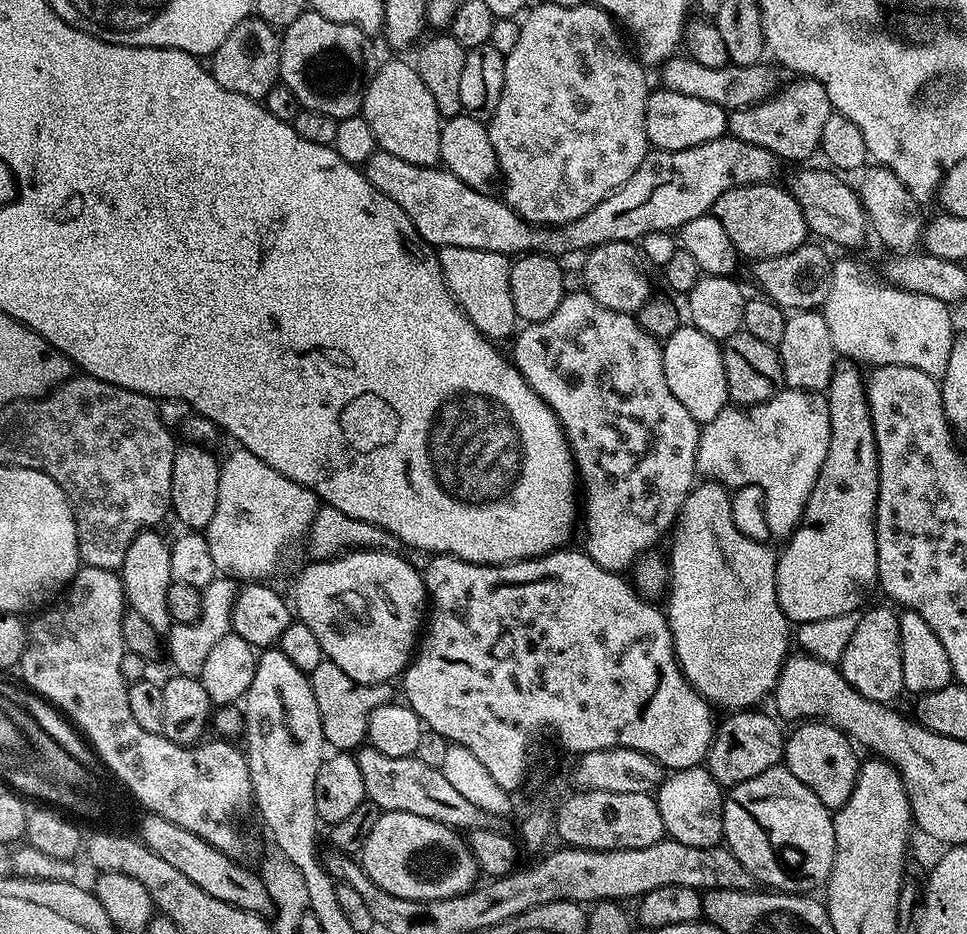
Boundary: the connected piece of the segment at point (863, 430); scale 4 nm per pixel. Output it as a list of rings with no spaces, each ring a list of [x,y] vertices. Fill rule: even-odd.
[[[852,362],[837,363],[830,378],[830,386],[826,390],[828,405],[830,406],[830,450],[826,450],[826,462],[822,462],[822,470],[818,474],[818,482],[814,482],[814,490],[808,499],[808,505],[804,507],[804,517],[800,524],[787,537],[784,553],[779,553],[776,561],[776,593],[778,594],[778,606],[787,614],[789,621],[802,625],[806,622],[814,622],[816,619],[833,618],[838,615],[850,614],[857,611],[860,603],[868,596],[871,588],[877,587],[876,571],[878,570],[878,554],[876,553],[876,499],[878,498],[878,482],[880,481],[880,467],[878,466],[878,454],[876,453],[876,439],[874,438],[874,426],[868,409],[868,389],[865,377],[860,376],[861,369]]]

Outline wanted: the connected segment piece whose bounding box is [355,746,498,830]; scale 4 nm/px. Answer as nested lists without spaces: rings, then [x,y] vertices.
[[[364,746],[355,753],[355,758],[358,770],[362,772],[365,797],[385,812],[418,814],[418,818],[430,818],[457,830],[497,827],[497,817],[486,814],[486,810],[462,798],[446,774],[442,774],[439,768],[426,766],[426,762],[419,760],[416,755],[390,758],[390,754],[382,754],[377,748]]]

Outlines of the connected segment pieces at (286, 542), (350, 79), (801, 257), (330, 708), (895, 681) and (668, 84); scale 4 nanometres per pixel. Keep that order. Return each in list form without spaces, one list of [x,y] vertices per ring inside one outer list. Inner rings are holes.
[[[239,446],[233,449],[228,457],[223,457],[218,478],[218,506],[206,529],[210,554],[214,558],[217,573],[237,582],[264,582],[279,570],[280,563],[291,548],[307,537],[313,519],[319,512],[320,501],[308,487],[302,487],[284,474],[278,474],[278,470],[266,466],[262,458],[250,454],[250,450]]]
[[[304,11],[283,29],[280,80],[294,90],[301,109],[326,114],[337,121],[355,116],[364,106],[364,89],[373,67],[372,44],[370,37],[354,26],[330,22],[330,18],[322,18],[322,14]]]
[[[816,242],[799,244],[790,254],[778,254],[770,258],[762,258],[751,266],[752,276],[761,293],[772,300],[778,307],[793,312],[811,312],[823,309],[832,285],[833,257],[828,257],[829,249]]]
[[[327,658],[320,661],[310,674],[314,702],[318,702],[318,714],[322,718],[322,734],[325,745],[336,750],[356,750],[367,741],[370,714],[378,710],[378,706],[393,703],[391,683],[359,684],[345,674],[334,662]]]
[[[872,608],[868,613],[865,611],[838,663],[846,682],[850,682],[858,694],[879,704],[891,705],[896,702],[892,700],[898,699],[904,692],[899,625],[899,615],[888,608]]]
[[[677,54],[665,60],[659,69],[660,80],[669,92],[687,94],[689,98],[702,98],[702,102],[714,102],[725,110],[753,108],[754,105],[767,100],[777,91],[775,67],[767,68],[767,63],[733,64],[728,63],[721,68],[702,66],[694,62],[686,54]]]

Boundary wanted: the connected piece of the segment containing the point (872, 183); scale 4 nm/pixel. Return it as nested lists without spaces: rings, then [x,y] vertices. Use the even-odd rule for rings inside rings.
[[[865,167],[860,178],[860,184],[858,183],[860,201],[864,206],[864,212],[868,216],[868,222],[874,236],[877,236],[889,248],[887,250],[889,253],[903,254],[917,251],[921,247],[926,231],[926,215],[924,216],[923,210],[920,209],[923,208],[921,201],[916,200],[914,194],[910,194],[910,190],[906,190],[906,186],[902,186],[902,182],[898,182],[898,174],[894,174],[889,168]]]

